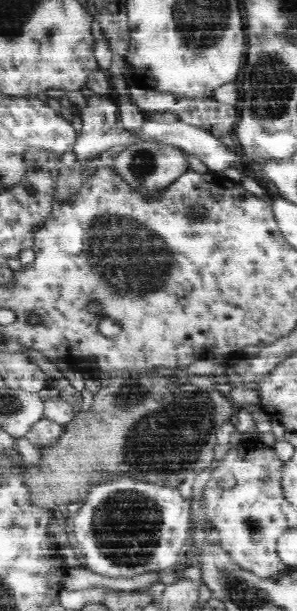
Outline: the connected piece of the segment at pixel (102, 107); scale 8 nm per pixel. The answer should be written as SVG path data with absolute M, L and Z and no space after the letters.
M94 94L87 98L86 107L79 111L82 130L72 145L76 163L87 163L115 145L143 142L121 125L117 113L118 103L111 97Z

